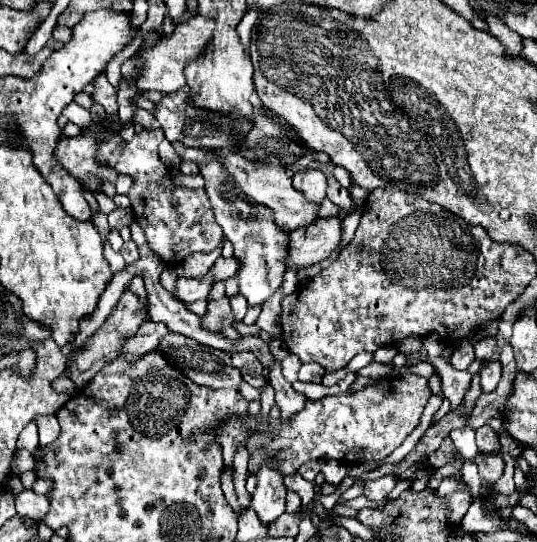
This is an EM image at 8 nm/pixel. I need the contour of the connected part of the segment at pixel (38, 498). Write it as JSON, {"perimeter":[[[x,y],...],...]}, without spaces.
{"perimeter":[[[24,490],[16,496],[18,516],[30,516],[34,520],[42,520],[50,510],[50,498],[44,494],[34,494],[32,490]]]}

